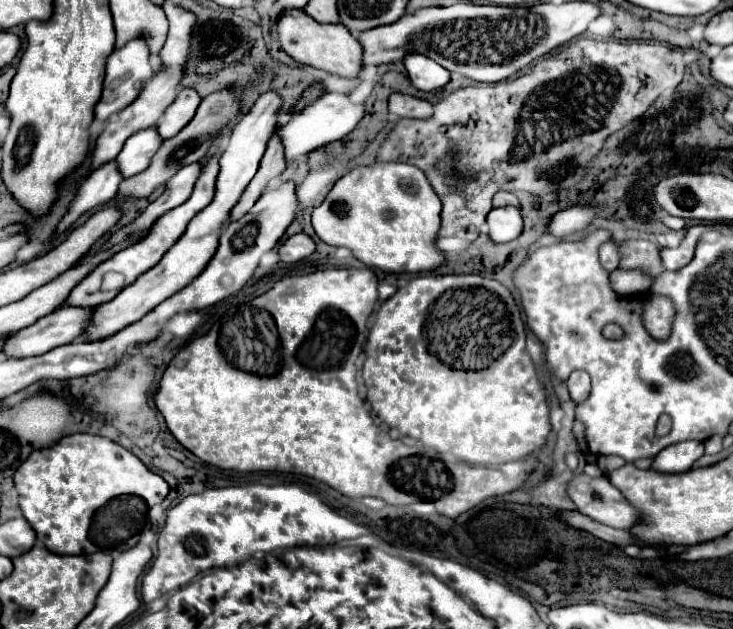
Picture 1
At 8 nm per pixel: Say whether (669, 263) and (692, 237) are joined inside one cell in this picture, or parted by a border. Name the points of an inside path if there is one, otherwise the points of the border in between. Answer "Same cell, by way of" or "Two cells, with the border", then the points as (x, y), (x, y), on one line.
Same cell, by way of (680, 251)

